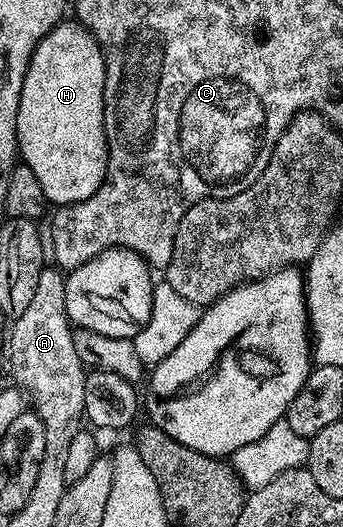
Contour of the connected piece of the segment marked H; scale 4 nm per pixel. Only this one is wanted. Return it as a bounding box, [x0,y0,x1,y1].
[16,18,106,205]

